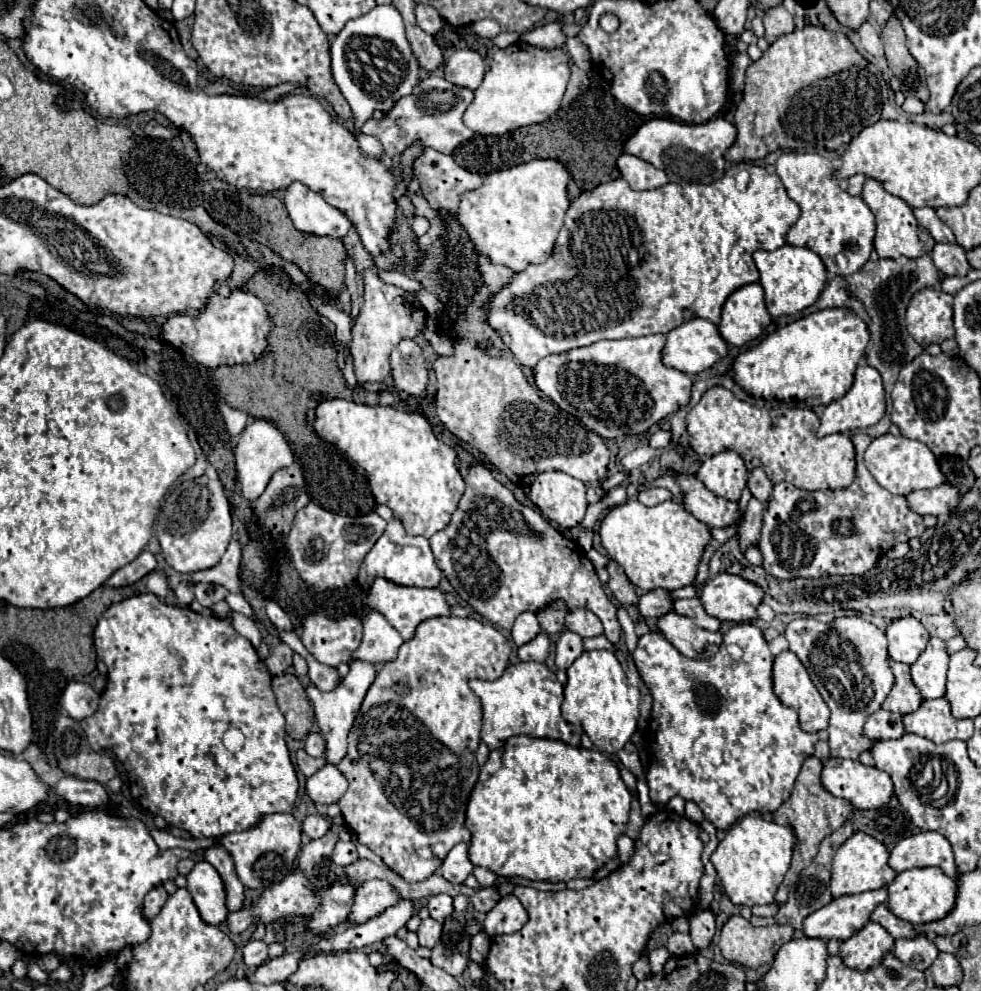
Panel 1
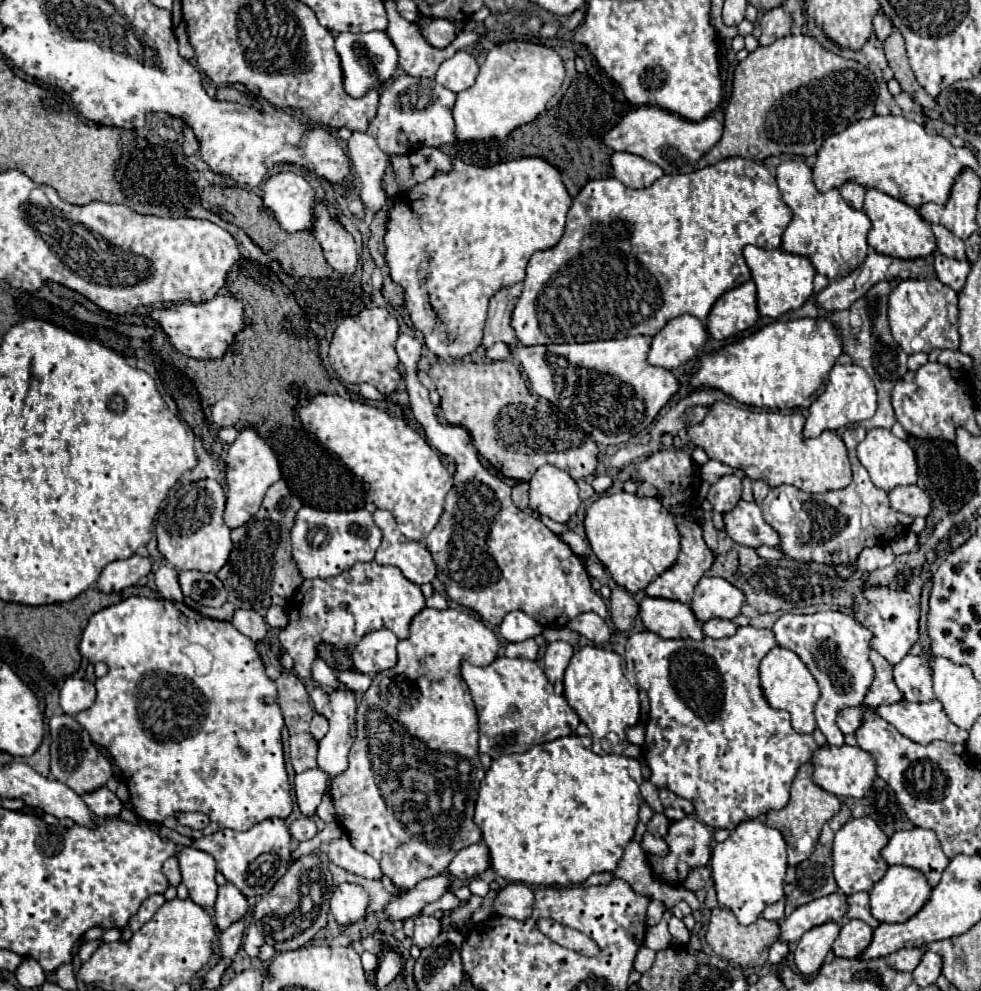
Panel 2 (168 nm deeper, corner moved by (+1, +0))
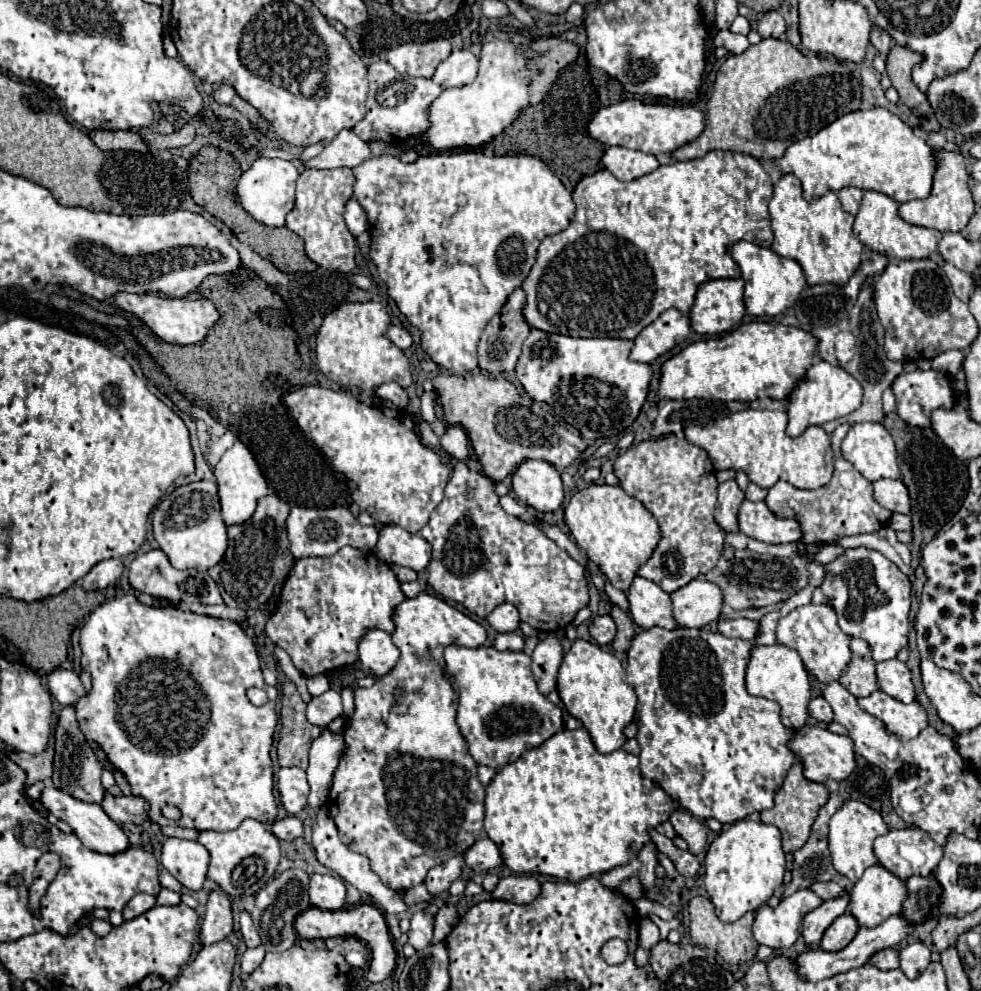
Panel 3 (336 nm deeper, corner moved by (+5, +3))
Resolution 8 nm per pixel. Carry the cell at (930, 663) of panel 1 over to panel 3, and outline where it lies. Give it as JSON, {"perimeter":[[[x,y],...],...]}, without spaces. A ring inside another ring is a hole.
{"perimeter":[[[898,658],[884,660],[876,664],[876,676],[880,680],[880,690],[888,696],[900,700],[900,702],[914,702],[916,692],[912,684],[912,674],[906,662],[900,662]]]}

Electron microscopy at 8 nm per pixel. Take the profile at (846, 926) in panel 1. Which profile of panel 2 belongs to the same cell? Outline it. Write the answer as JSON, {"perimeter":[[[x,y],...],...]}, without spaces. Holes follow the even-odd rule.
{"perimeter":[[[842,893],[826,895],[820,899],[814,899],[806,905],[800,905],[794,909],[784,921],[780,921],[780,935],[778,941],[782,943],[798,943],[798,939],[818,923],[828,923],[830,919],[840,921],[846,915],[846,903],[842,903]]]}

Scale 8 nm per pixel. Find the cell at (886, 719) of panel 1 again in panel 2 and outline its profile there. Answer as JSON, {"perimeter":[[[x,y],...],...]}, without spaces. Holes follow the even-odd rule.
{"perimeter":[[[844,707],[836,717],[836,725],[840,727],[842,733],[854,733],[862,723],[862,715],[864,715],[862,707]]]}

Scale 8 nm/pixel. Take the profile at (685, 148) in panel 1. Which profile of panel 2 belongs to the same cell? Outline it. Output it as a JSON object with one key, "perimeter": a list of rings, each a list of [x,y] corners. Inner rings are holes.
{"perimeter":[[[638,107],[626,113],[604,135],[602,141],[614,151],[634,153],[652,163],[658,163],[664,169],[664,173],[690,173],[694,169],[700,169],[700,159],[714,147],[714,143],[718,143],[720,135],[722,123],[712,115],[700,121],[688,121],[660,107]]]}

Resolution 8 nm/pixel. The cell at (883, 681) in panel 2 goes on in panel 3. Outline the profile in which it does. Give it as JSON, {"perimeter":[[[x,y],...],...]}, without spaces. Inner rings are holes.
{"perimeter":[[[852,638],[850,648],[852,648],[852,660],[850,660],[848,672],[842,676],[840,684],[856,698],[870,696],[872,692],[880,690],[878,678],[874,672],[876,662],[870,656],[870,646],[862,638]]]}

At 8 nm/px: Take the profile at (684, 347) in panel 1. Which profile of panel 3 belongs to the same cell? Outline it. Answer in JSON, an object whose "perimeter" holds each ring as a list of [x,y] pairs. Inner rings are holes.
{"perimeter":[[[670,308],[634,338],[630,360],[650,364],[682,344],[690,336],[690,332],[690,318],[676,308]]]}

